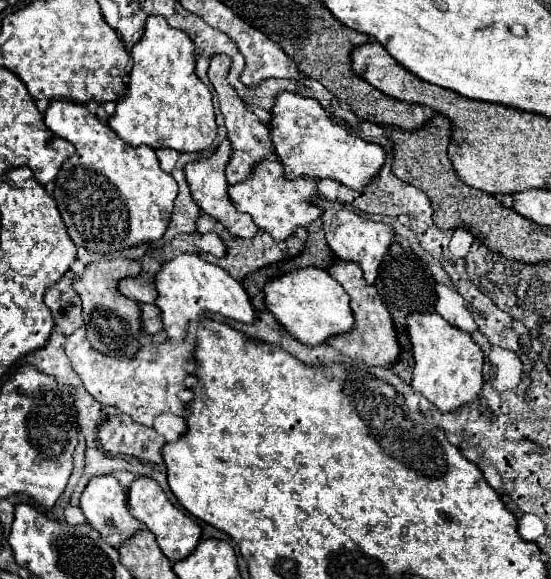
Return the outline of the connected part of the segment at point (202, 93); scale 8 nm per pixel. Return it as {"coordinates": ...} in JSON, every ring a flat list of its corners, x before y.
{"coordinates":[[148,16,142,38,132,46,132,70,128,74,128,94,116,104,116,112,108,118,108,126,130,146,146,144,150,148,174,148,178,152,202,152,216,138,216,116,212,108,212,92,196,76,194,46,186,32,172,28,160,16]]}

